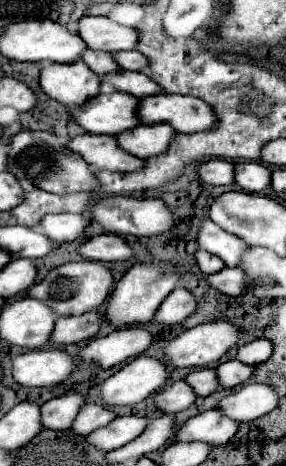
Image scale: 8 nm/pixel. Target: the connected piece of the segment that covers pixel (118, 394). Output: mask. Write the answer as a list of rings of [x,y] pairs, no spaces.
[[[137,356],[101,384],[105,406],[133,406],[149,394],[161,390],[167,382],[165,362],[149,356]]]

